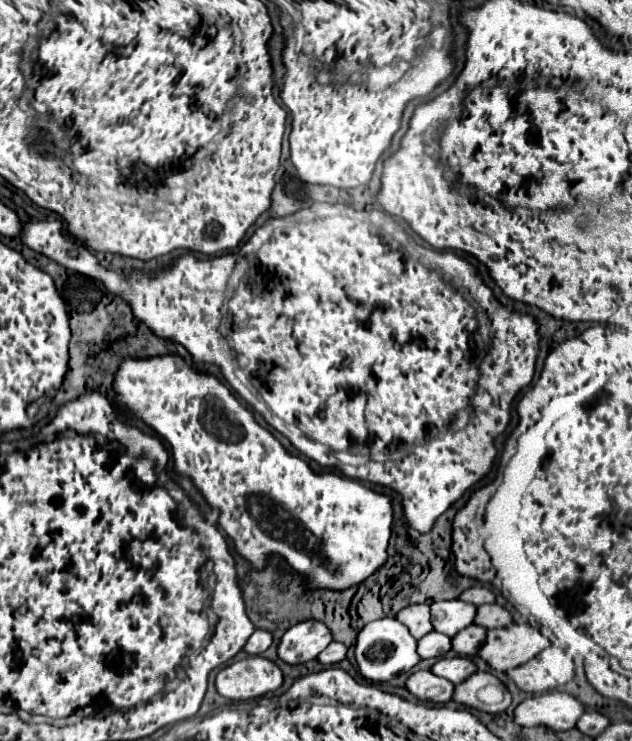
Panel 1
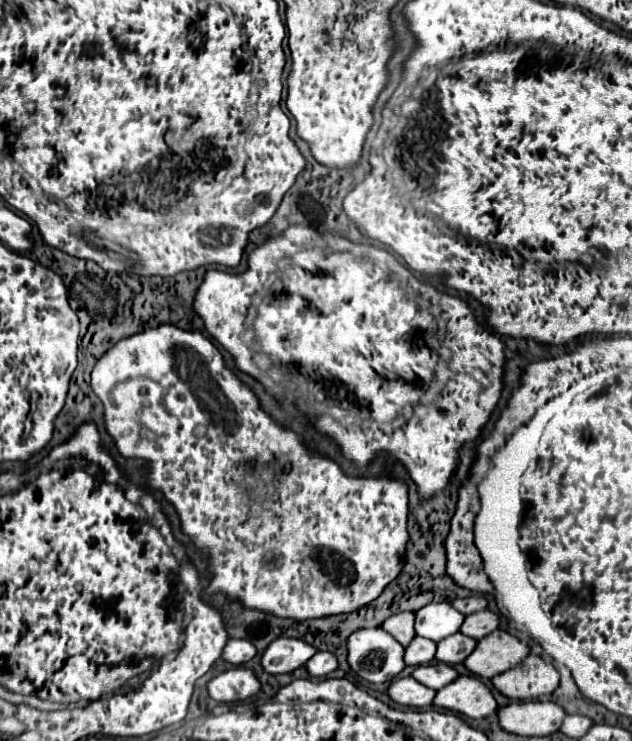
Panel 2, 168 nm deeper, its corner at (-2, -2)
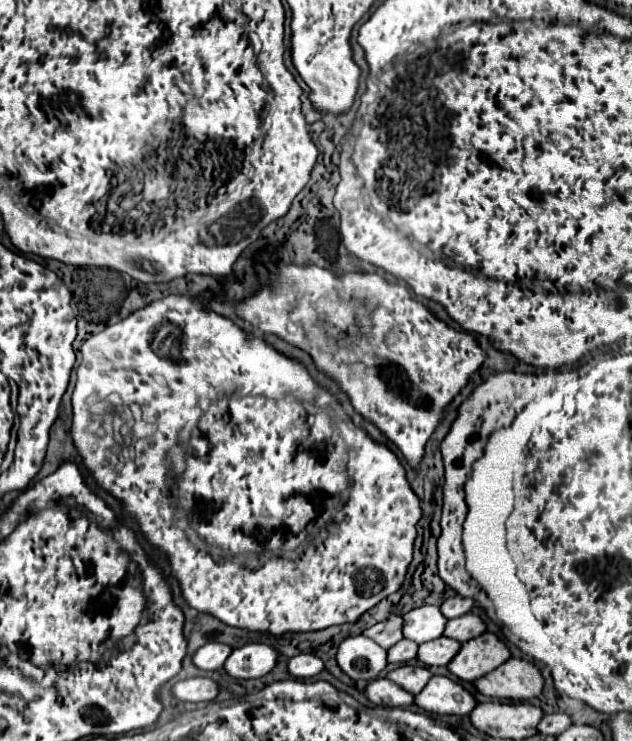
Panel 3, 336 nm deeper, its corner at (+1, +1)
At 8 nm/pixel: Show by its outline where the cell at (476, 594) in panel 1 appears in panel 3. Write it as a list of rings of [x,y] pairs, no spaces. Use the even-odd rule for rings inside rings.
[[[455,595],[451,599],[445,599],[441,609],[443,609],[443,615],[447,619],[453,619],[453,617],[461,617],[465,613],[469,613],[471,609],[475,607],[475,601],[469,599],[469,597],[461,597],[461,595]]]

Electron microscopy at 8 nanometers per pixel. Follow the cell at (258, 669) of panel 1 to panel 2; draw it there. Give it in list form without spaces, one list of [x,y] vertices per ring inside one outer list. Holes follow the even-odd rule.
[[[232,668],[206,684],[208,696],[216,702],[240,702],[260,690],[260,682],[248,668]]]

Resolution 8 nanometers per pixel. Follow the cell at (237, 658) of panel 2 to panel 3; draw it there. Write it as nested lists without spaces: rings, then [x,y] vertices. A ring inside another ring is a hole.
[[[207,643],[203,645],[195,655],[193,655],[193,663],[199,669],[205,671],[213,671],[223,667],[223,663],[227,661],[227,657],[233,653],[233,647],[223,645],[223,643]]]

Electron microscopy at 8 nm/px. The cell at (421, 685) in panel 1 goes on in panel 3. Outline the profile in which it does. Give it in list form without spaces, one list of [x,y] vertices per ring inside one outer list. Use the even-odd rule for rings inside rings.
[[[379,677],[375,681],[371,681],[365,689],[369,701],[373,701],[375,705],[385,705],[385,707],[411,707],[415,703],[415,695],[409,693],[407,689],[399,687],[397,683]]]

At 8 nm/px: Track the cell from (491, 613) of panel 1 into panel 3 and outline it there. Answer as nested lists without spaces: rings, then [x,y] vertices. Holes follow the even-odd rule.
[[[467,613],[467,615],[461,615],[461,617],[455,617],[455,619],[449,619],[447,623],[447,631],[443,635],[447,637],[453,637],[461,643],[485,633],[487,625],[485,621],[479,617],[479,615],[473,615],[473,613]]]

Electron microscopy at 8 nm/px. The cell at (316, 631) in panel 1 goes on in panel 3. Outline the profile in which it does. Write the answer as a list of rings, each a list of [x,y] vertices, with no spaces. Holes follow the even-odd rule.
[[[249,643],[245,647],[233,649],[225,663],[225,671],[237,679],[263,677],[275,669],[281,653],[265,643]]]

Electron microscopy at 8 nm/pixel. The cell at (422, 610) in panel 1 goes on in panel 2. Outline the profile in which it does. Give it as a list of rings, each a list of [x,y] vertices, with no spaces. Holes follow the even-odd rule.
[[[414,612],[394,614],[394,616],[386,618],[380,628],[386,630],[390,636],[394,636],[394,640],[402,642],[402,646],[408,646],[412,642],[412,638],[416,636],[416,632],[414,632]]]

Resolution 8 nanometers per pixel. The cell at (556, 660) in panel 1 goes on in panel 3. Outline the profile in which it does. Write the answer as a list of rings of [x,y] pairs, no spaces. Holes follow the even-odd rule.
[[[521,657],[507,659],[501,667],[475,681],[479,693],[495,699],[513,699],[513,701],[527,701],[539,697],[543,685],[545,679],[541,671],[531,661]]]

